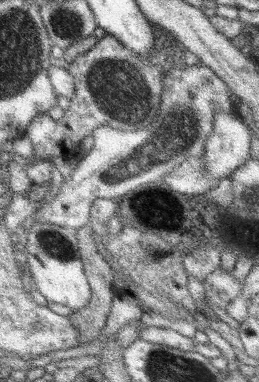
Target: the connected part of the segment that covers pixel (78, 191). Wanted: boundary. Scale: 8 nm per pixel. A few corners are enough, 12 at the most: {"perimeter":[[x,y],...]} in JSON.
{"perimeter":[[205,65],[162,76],[141,130],[99,126],[35,222],[77,231],[97,198],[199,156],[229,87]]}

